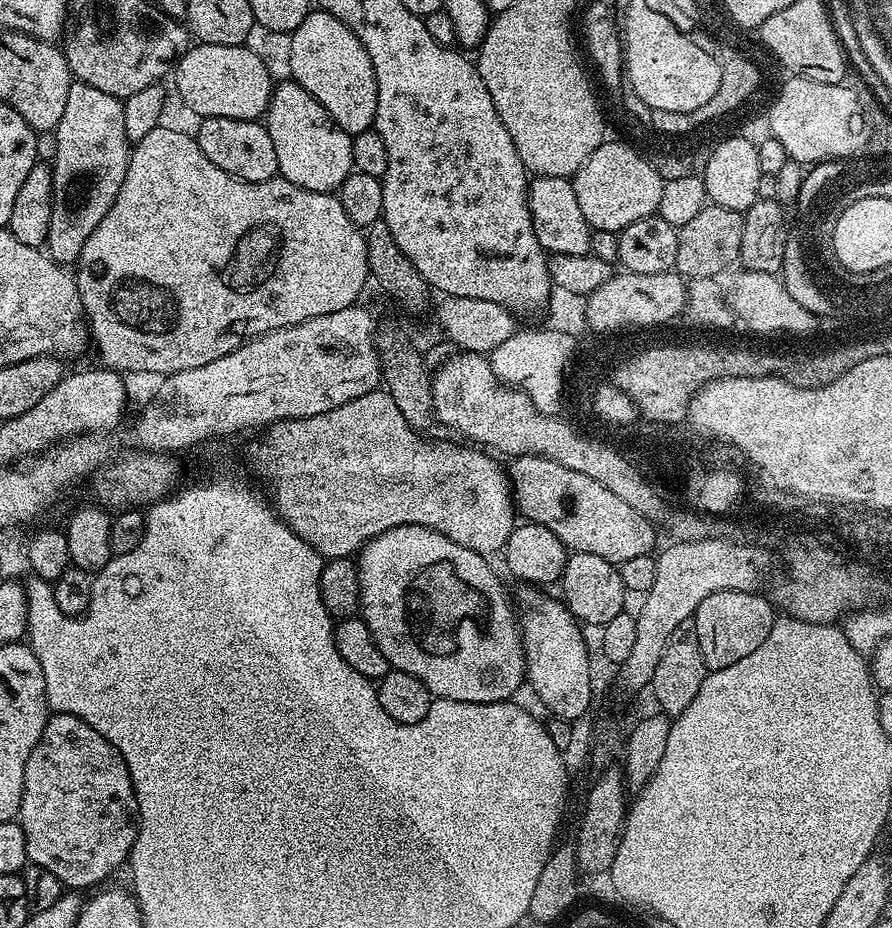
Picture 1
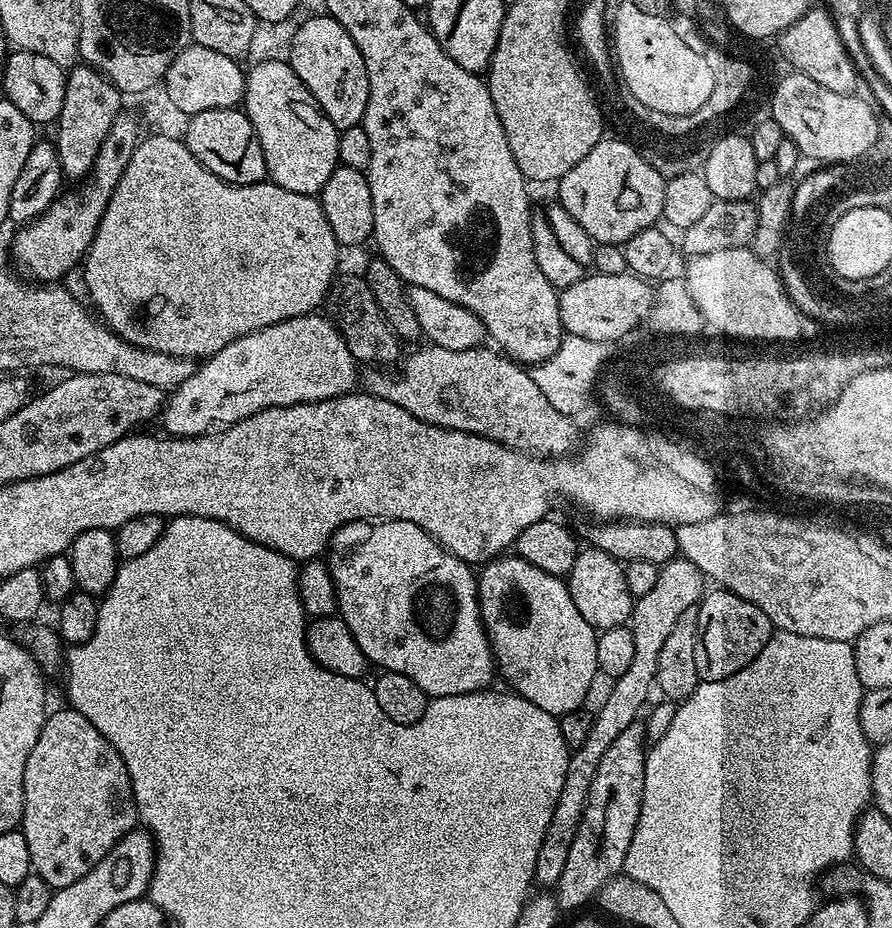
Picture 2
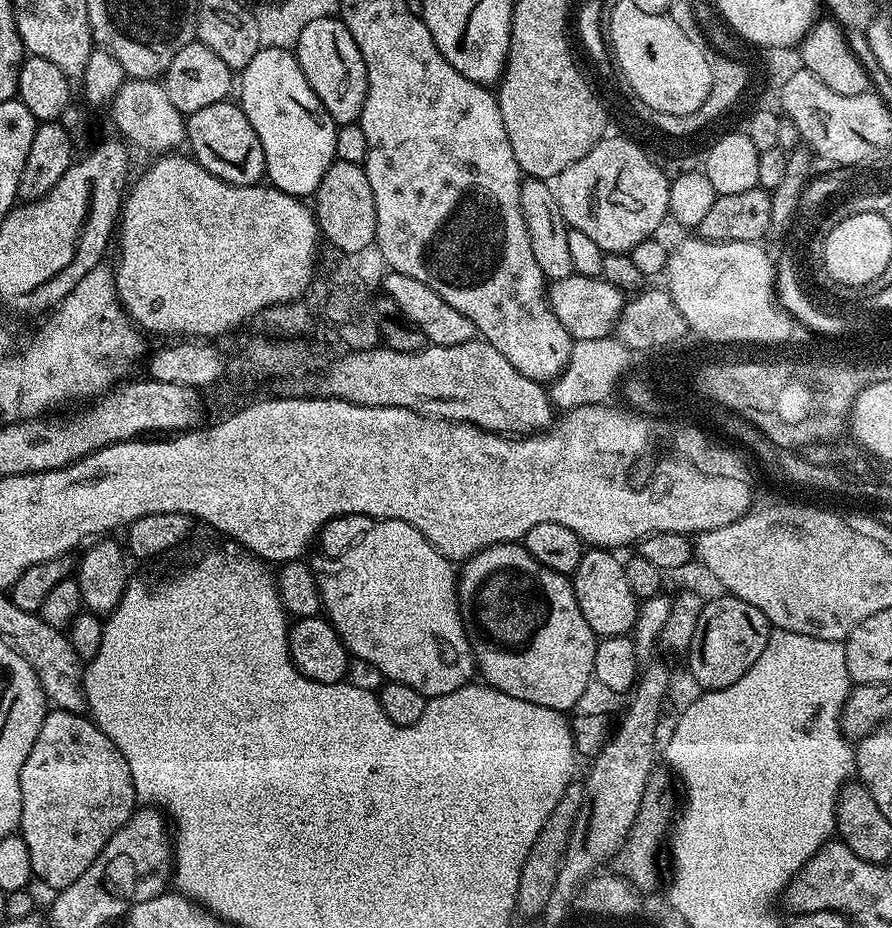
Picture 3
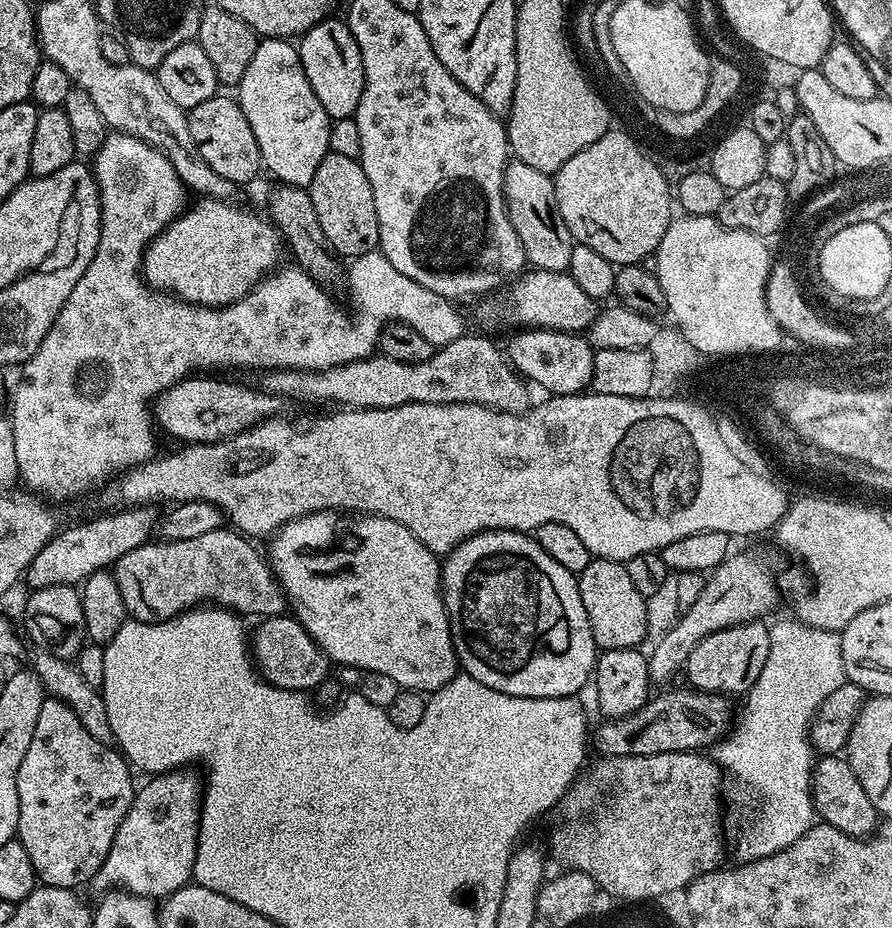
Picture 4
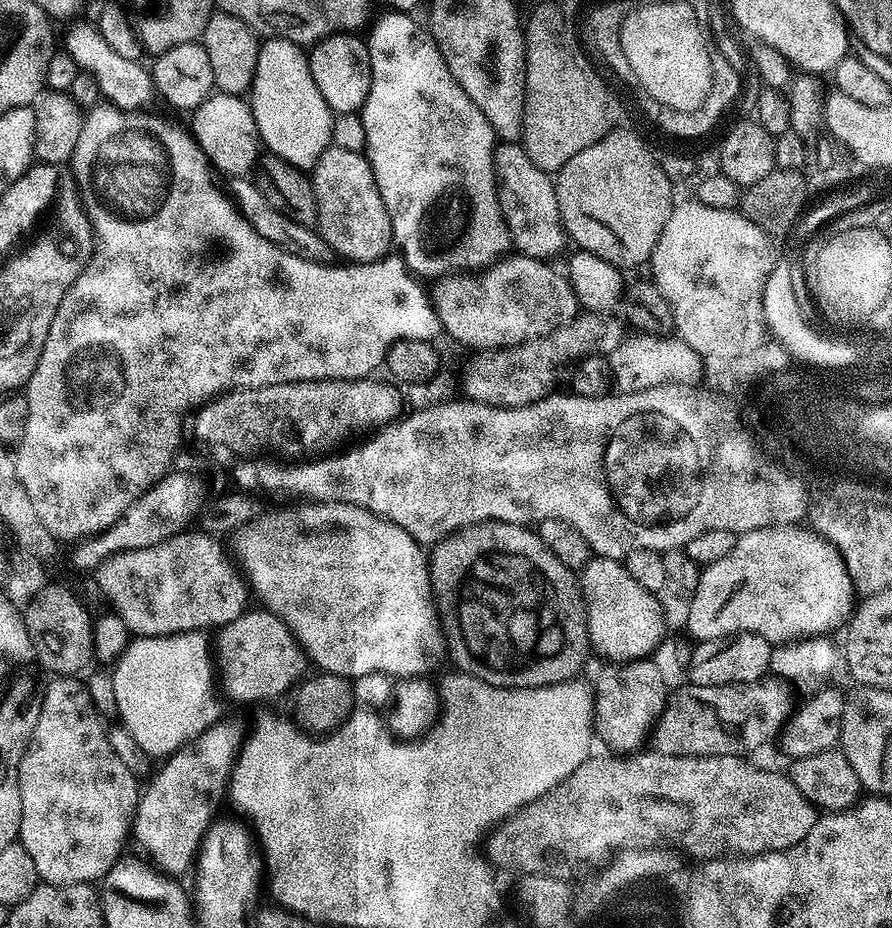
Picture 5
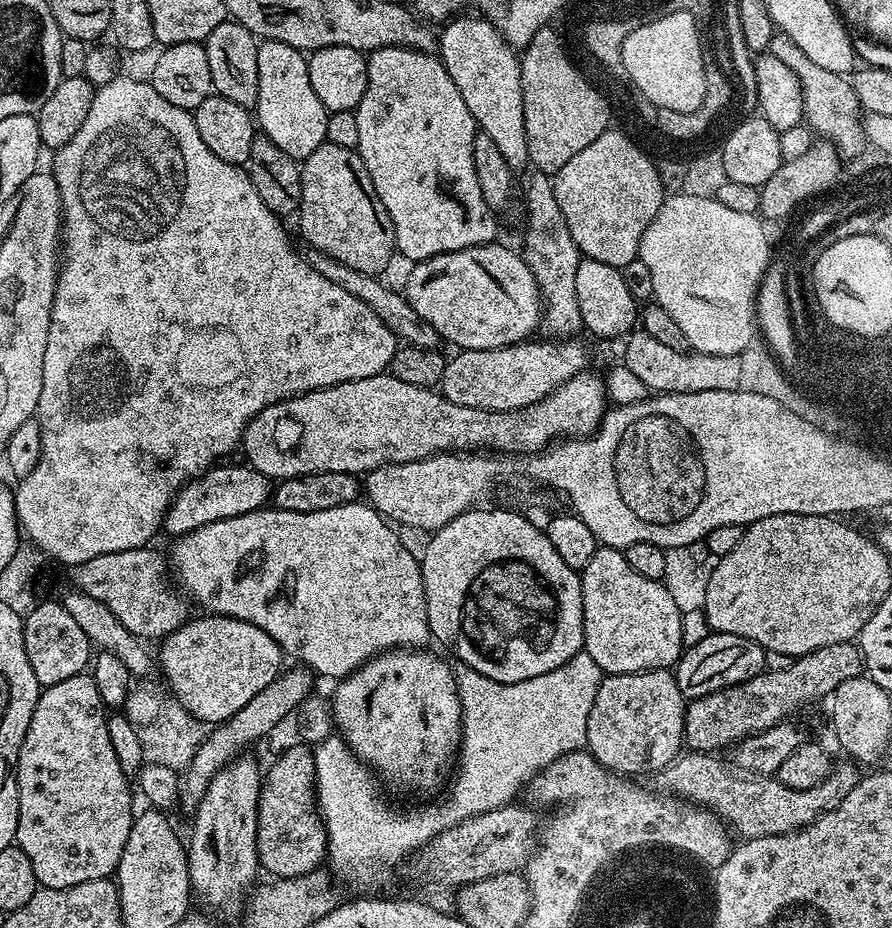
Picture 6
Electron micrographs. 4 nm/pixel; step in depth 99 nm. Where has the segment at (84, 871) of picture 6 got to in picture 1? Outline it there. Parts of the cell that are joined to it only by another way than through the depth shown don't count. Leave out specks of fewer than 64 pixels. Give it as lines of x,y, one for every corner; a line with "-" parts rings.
61,712
49,715
42,738
38,738
38,746
34,746
30,762
26,762
24,793
18,817
22,830
26,832
26,854
31,863
42,866
42,870
50,870
54,878
64,883
65,889
95,889
105,883
103,880
111,872
118,871
123,864
125,867
131,857
138,827
137,810
130,770
119,750
106,742
98,730
82,722
82,718

